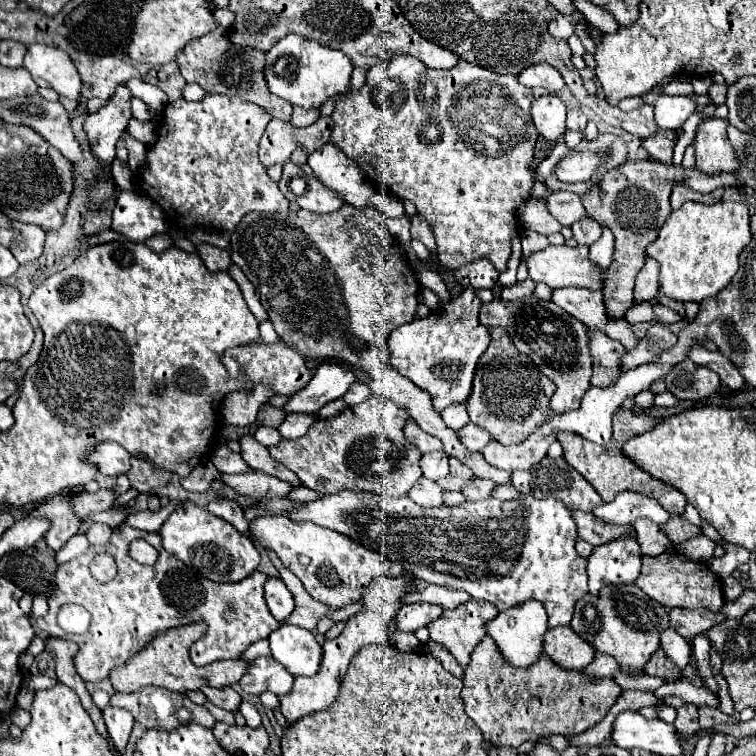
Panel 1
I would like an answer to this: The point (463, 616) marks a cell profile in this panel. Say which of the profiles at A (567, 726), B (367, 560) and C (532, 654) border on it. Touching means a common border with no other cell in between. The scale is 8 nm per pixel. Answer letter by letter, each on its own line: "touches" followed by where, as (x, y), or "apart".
A: touches (473, 651)
B: apart
C: touches (487, 622)

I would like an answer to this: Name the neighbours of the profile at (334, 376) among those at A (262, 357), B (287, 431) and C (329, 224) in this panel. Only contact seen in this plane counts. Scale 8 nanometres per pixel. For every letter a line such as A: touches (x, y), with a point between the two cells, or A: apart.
A: touches (305, 385)
B: touches (302, 413)
C: touches (340, 362)

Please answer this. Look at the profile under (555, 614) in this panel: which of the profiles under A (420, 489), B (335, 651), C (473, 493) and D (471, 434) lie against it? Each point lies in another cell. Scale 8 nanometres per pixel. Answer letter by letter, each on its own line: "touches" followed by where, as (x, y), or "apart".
A: touches (423, 505)
B: touches (410, 575)
C: touches (478, 500)
D: apart

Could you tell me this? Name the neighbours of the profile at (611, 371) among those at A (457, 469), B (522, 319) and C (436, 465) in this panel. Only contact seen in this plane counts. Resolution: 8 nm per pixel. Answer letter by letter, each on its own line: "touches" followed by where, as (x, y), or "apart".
A: apart
B: touches (590, 356)
C: apart

